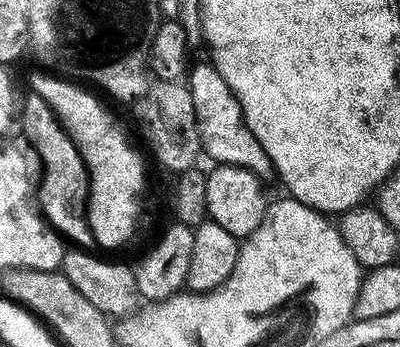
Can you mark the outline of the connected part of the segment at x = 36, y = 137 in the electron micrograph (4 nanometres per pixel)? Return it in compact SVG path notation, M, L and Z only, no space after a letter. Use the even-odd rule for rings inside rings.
M29 93L24 100L24 127L33 146L44 161L44 176L38 183L38 206L49 226L69 243L80 248L93 245L92 229L88 226L86 207L88 204L88 169L84 166L76 145L64 133L63 126L56 120L56 115L42 100L42 96Z

